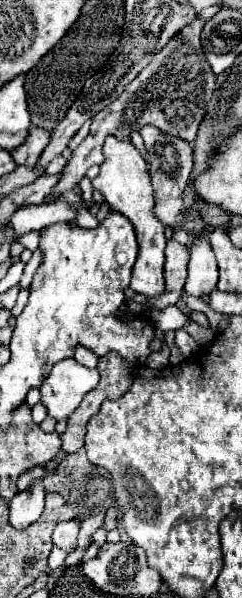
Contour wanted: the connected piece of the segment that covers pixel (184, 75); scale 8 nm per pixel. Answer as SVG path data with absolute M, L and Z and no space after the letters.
M194 19L182 31L178 31L168 41L168 45L154 55L154 59L142 69L142 73L124 89L124 93L94 117L88 137L72 153L72 159L62 171L62 179L56 185L54 193L62 193L62 189L72 189L76 183L80 183L90 165L100 165L104 161L102 143L108 135L128 139L132 131L138 131L142 125L148 123L158 127L162 133L170 133L186 139L188 143L194 143L196 131L206 115L206 105L214 93L216 81L212 67L204 57L200 41L204 23L204 19Z

